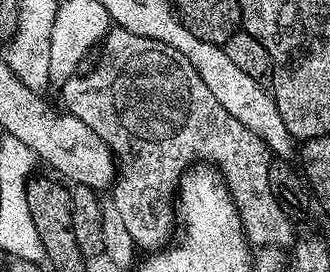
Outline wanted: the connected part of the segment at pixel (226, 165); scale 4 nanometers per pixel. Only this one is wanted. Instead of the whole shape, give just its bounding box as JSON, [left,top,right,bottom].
[63,26,294,253]

